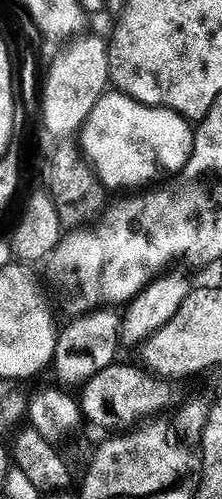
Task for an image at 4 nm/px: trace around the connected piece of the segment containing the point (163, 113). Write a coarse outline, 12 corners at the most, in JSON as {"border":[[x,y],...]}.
{"border":[[120,90],[79,132],[109,188],[153,184],[192,158],[194,125]]}

